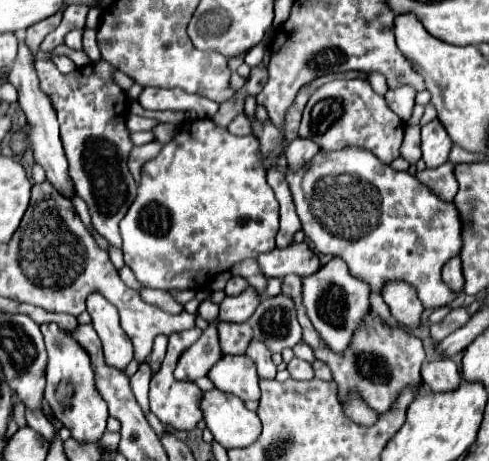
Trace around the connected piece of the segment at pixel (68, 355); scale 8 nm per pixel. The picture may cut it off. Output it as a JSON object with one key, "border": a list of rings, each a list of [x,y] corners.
{"border":[[[40,324],[46,350],[48,350],[48,368],[46,368],[46,388],[44,398],[50,404],[54,416],[72,432],[72,438],[80,442],[98,442],[106,430],[108,406],[96,390],[94,370],[90,366],[88,352],[58,324]]]}

